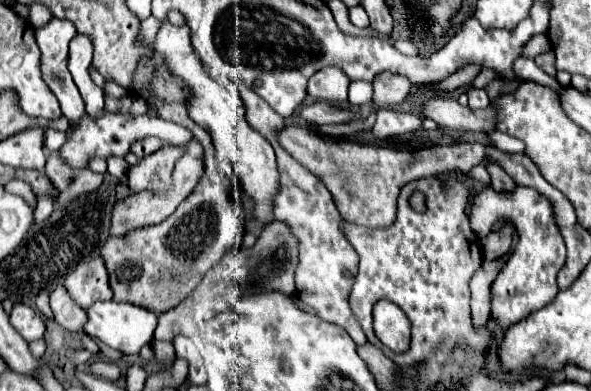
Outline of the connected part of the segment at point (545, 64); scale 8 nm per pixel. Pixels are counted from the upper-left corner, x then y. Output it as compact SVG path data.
M545 52L545 54L535 56L535 64L537 64L543 72L547 72L549 76L555 76L555 74L557 74L557 70L555 70L555 54L553 54L553 52Z

